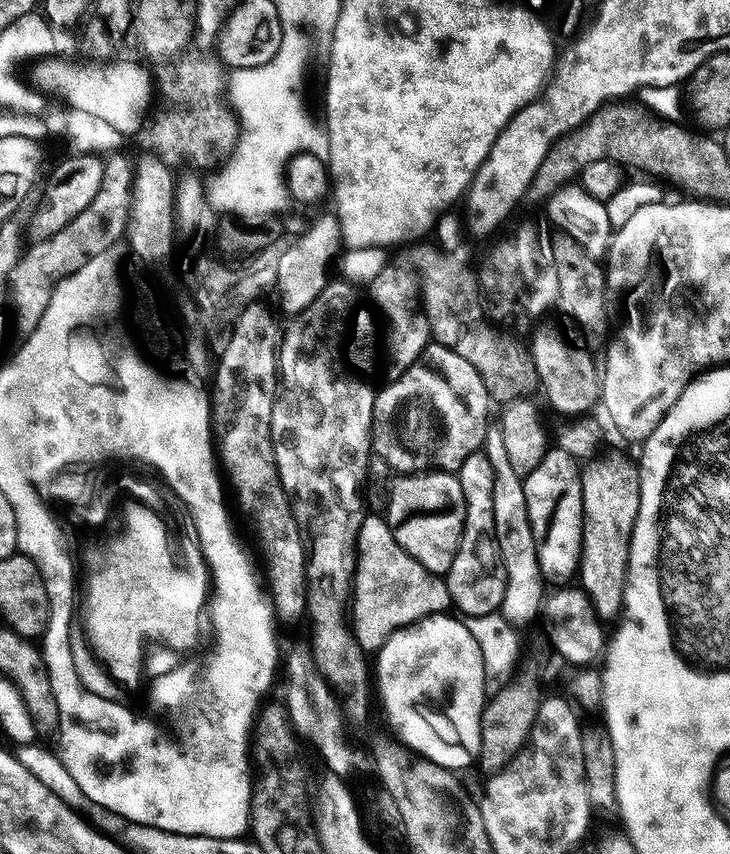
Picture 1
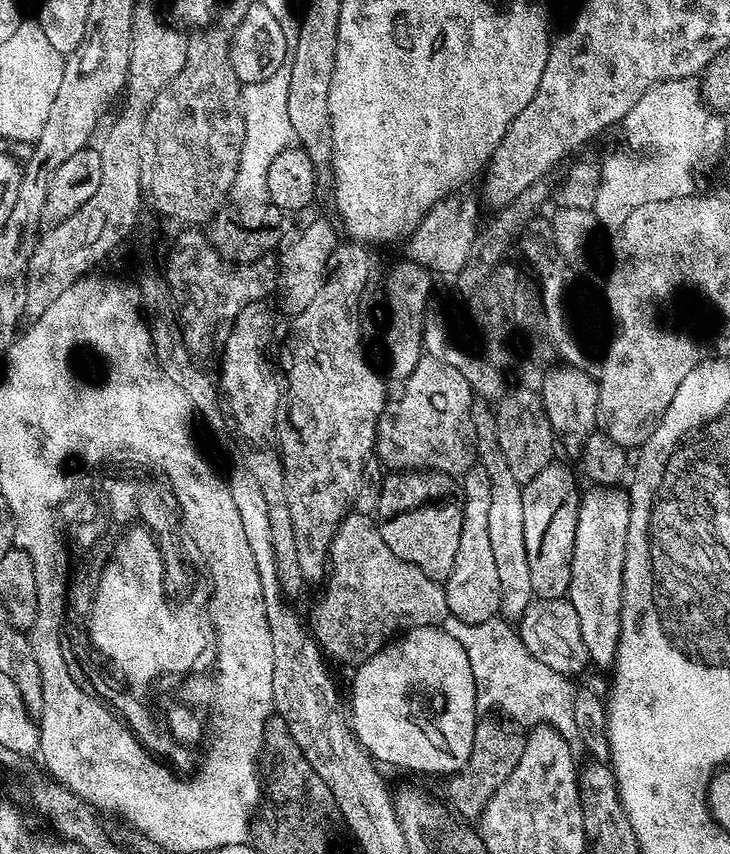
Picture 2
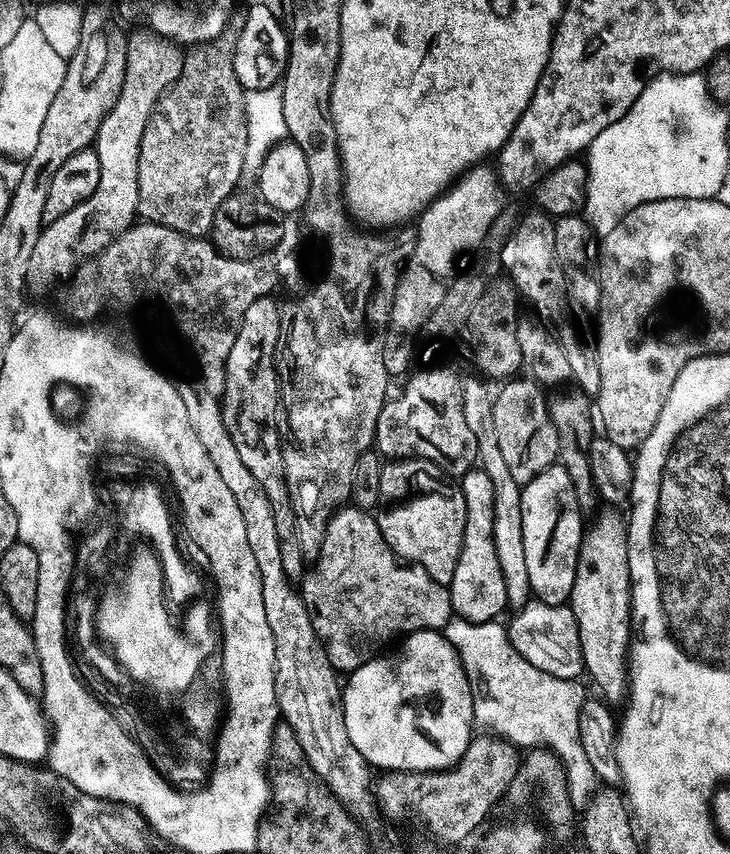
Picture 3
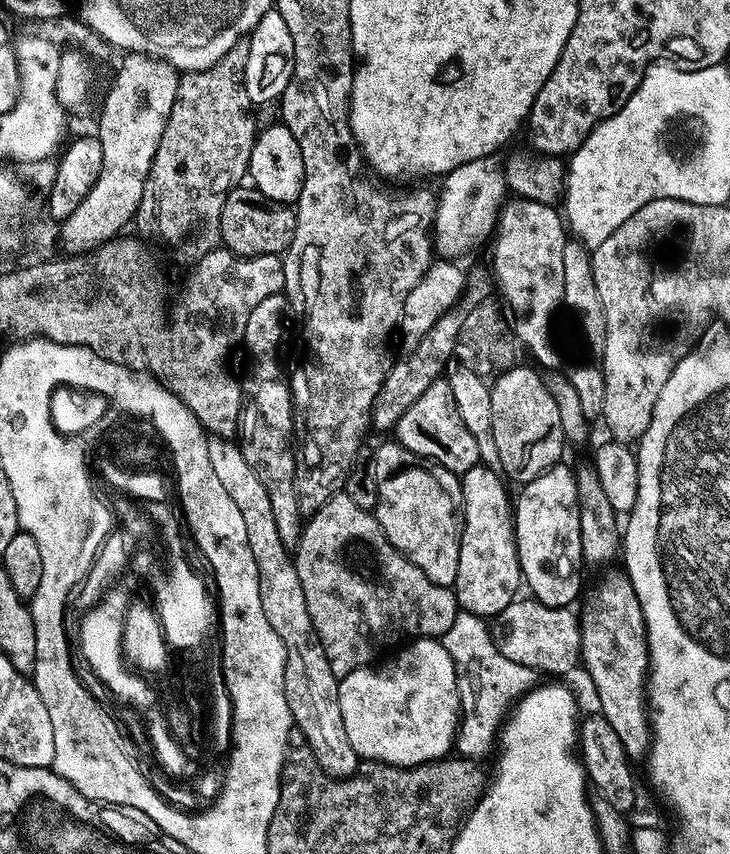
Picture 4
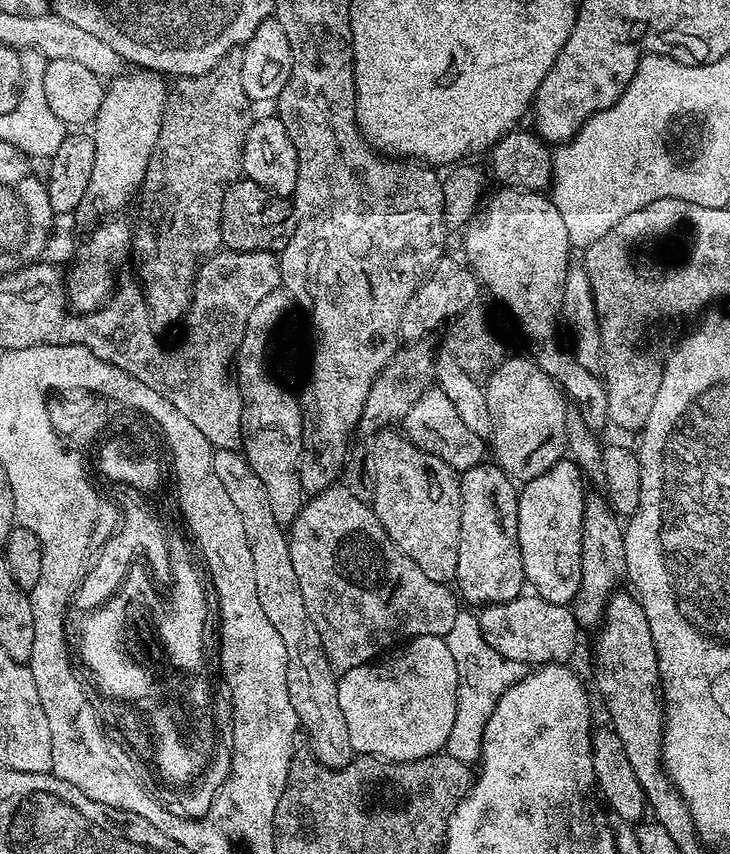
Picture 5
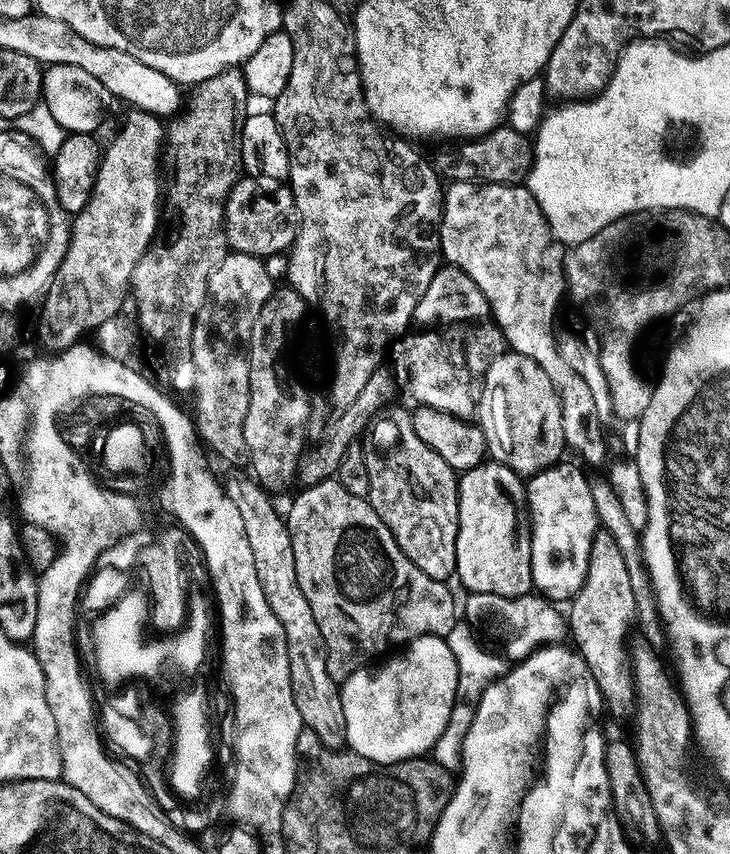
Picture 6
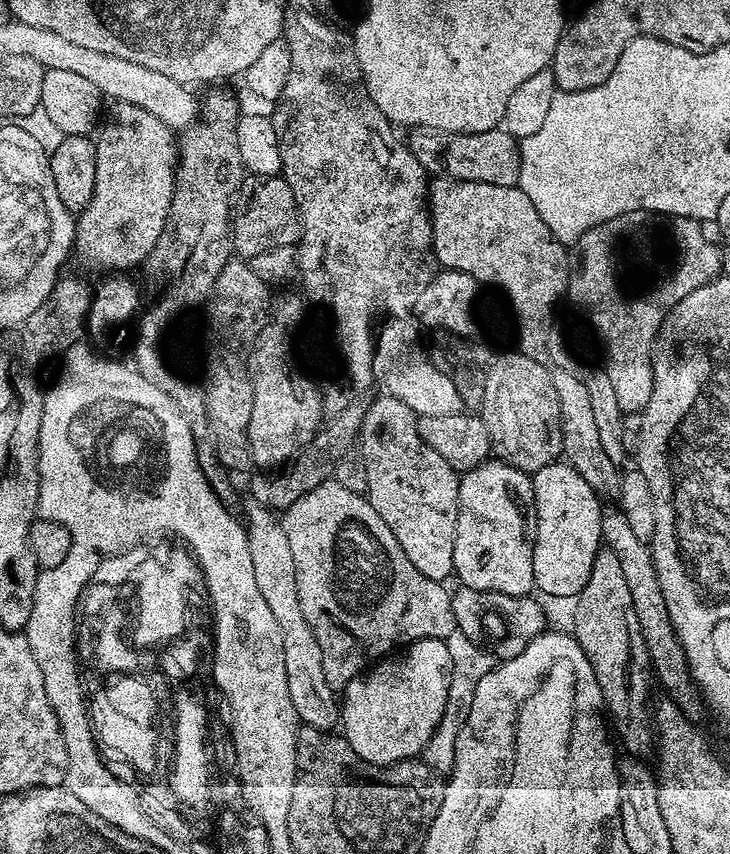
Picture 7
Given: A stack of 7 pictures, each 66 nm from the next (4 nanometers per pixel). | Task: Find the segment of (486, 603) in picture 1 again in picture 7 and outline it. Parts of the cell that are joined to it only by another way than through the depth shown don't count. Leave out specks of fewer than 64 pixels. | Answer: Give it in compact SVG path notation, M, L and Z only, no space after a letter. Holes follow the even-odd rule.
M489 458L485 460L484 463L477 466L477 468L471 468L468 472L463 473L463 475L460 476L460 493L458 494L458 502L460 503L460 509L458 510L458 526L456 527L456 537L454 538L454 566L452 567L455 579L460 579L461 581L459 581L459 583L463 585L463 587L472 588L475 591L494 591L498 594L527 597L529 593L533 591L536 582L536 579L534 578L534 558L532 557L534 525L536 523L536 503L534 502L534 490L532 489L531 475L529 475L529 473L523 472L522 470L518 470L514 466L510 466L505 462L505 460L501 460L499 458Z

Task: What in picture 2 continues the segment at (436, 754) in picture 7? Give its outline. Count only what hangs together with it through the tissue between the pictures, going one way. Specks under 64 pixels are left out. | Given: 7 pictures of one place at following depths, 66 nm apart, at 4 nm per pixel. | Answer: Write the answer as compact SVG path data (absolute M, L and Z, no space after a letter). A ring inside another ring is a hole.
M503 618L487 620L481 624L469 624L463 631L462 639L476 670L477 709L504 708L508 704L512 710L536 716L547 700L556 708L571 705L574 688L568 685L569 677L532 657L523 645L519 631L509 621Z

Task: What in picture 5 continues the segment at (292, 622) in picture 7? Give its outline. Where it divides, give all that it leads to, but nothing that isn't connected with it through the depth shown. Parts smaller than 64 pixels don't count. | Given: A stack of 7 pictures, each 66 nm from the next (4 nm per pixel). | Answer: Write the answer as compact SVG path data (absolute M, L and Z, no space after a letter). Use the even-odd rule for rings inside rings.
M220 449L213 451L214 474L222 481L226 494L238 506L238 514L242 517L242 526L246 530L246 542L250 546L250 558L254 558L254 586L258 590L258 602L262 602L262 611L278 634L282 634L282 642L286 642L286 686L290 694L290 706L294 706L299 727L308 731L310 751L328 768L345 768L352 763L354 753L350 742L350 730L346 730L346 717L342 715L342 706L338 706L338 676L333 672L330 662L324 653L322 638L306 610L306 602L302 598L302 590L298 586L298 574L294 574L294 562L290 562L290 546L285 529L274 519L270 511L270 498L266 498L266 490L262 482L258 482L258 474L254 474L252 467L243 455L234 449Z

